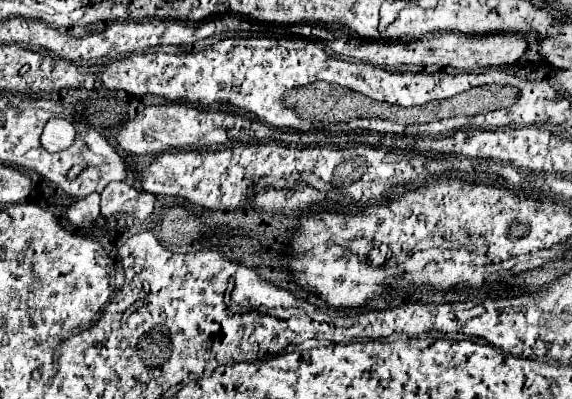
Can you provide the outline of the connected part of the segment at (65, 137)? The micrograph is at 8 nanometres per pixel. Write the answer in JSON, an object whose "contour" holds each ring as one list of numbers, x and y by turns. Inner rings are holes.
{"contour":[[52,118,44,126,42,132,42,146,48,152,60,152,66,150,74,142,74,126,68,120,62,118]]}

